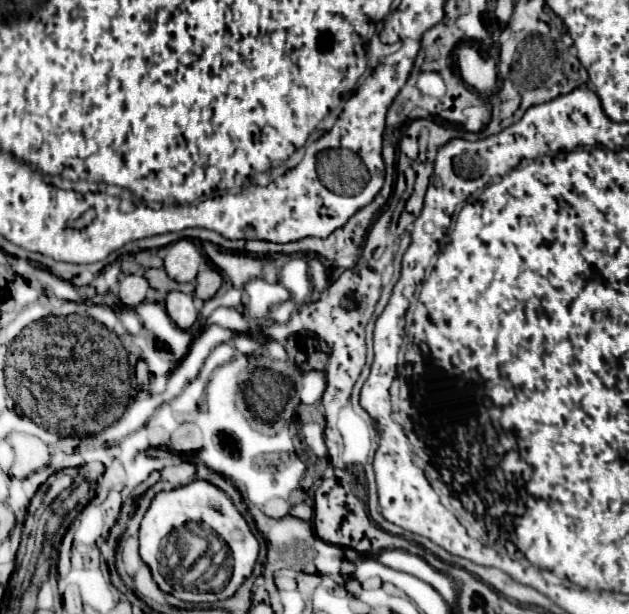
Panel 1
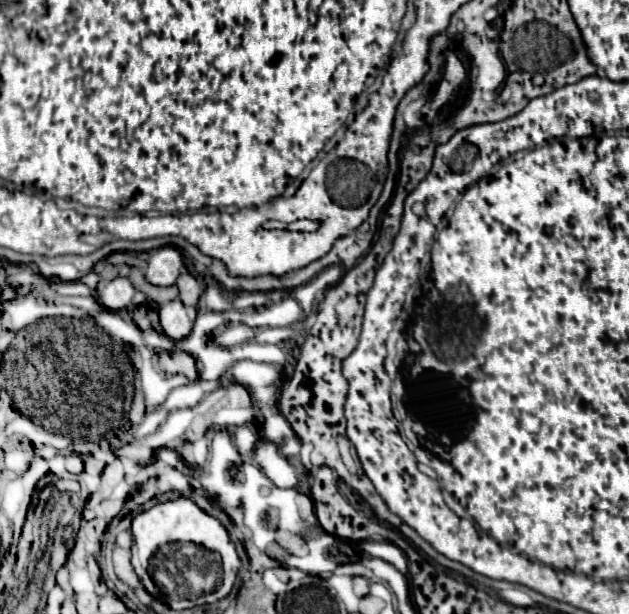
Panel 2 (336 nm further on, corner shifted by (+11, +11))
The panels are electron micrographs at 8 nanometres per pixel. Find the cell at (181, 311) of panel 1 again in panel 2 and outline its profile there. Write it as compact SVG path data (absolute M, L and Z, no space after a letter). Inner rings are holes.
M174 299L172 303L166 303L160 309L160 325L162 325L164 333L174 341L184 339L190 333L192 321L188 319L186 307L184 307L184 303L180 303L180 299Z

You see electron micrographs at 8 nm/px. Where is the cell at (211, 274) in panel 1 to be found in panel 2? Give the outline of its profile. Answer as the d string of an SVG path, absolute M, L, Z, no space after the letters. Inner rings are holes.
M184 271L184 273L178 277L176 285L178 285L178 289L180 289L180 299L182 299L182 303L184 303L186 307L198 305L198 297L200 297L200 293L202 293L202 287L200 287L200 283L198 283L198 279L196 279L194 275L190 275L188 271Z

